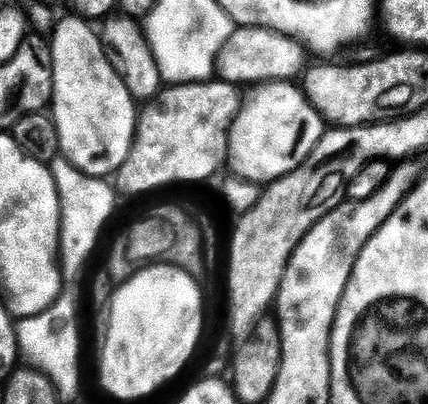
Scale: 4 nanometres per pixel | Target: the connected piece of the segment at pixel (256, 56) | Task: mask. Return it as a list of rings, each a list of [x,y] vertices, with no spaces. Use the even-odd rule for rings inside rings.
[[[238,27],[220,51],[216,73],[221,80],[239,87],[257,87],[274,81],[293,82],[307,68],[306,55],[303,43],[292,37],[273,33],[270,29]]]

